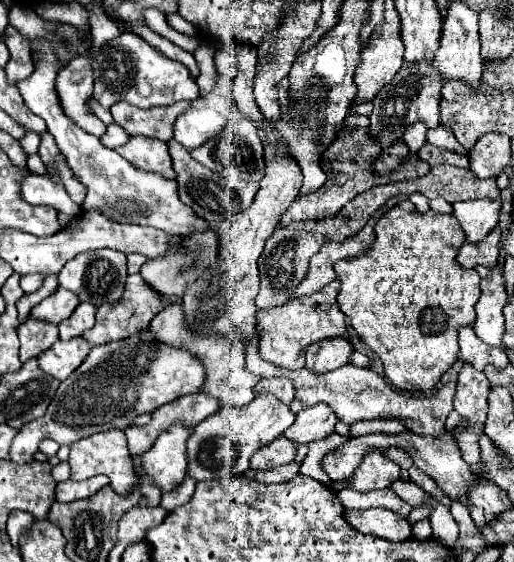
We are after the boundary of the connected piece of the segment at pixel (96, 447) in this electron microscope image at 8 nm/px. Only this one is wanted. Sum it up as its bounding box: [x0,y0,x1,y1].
[69,430,137,496]

